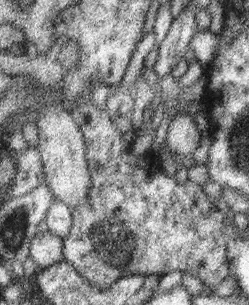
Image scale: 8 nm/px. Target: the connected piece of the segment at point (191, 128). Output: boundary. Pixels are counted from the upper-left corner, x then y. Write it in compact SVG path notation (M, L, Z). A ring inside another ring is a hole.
M192 110L179 113L170 123L165 144L166 149L175 155L192 154L201 143L201 131L197 129Z

